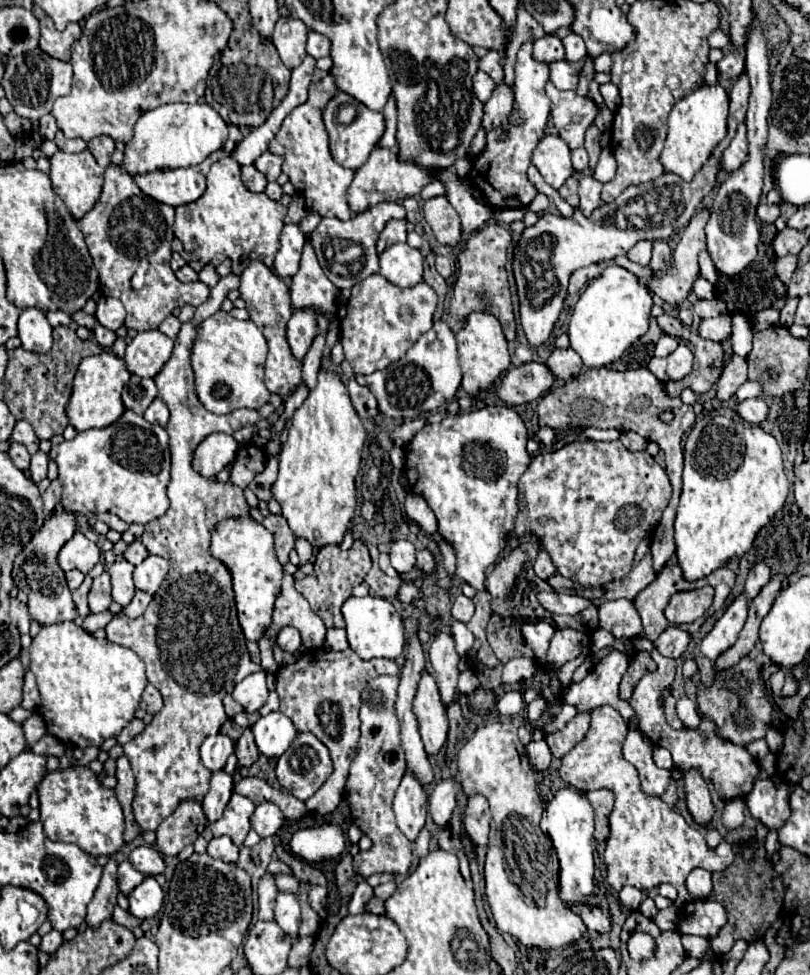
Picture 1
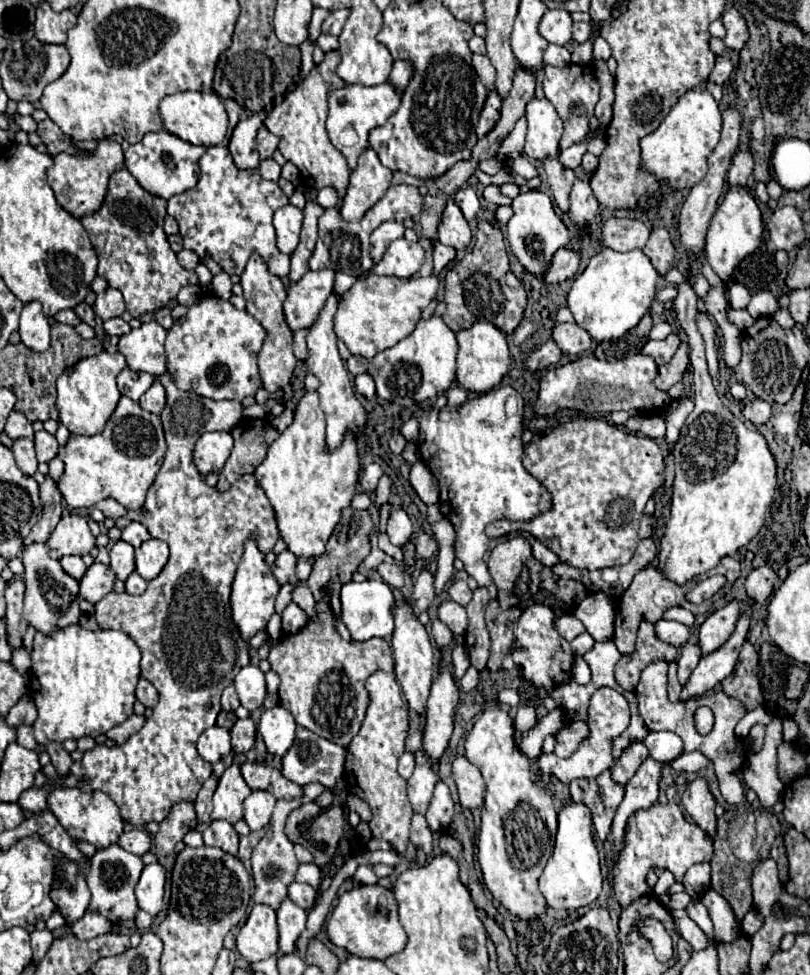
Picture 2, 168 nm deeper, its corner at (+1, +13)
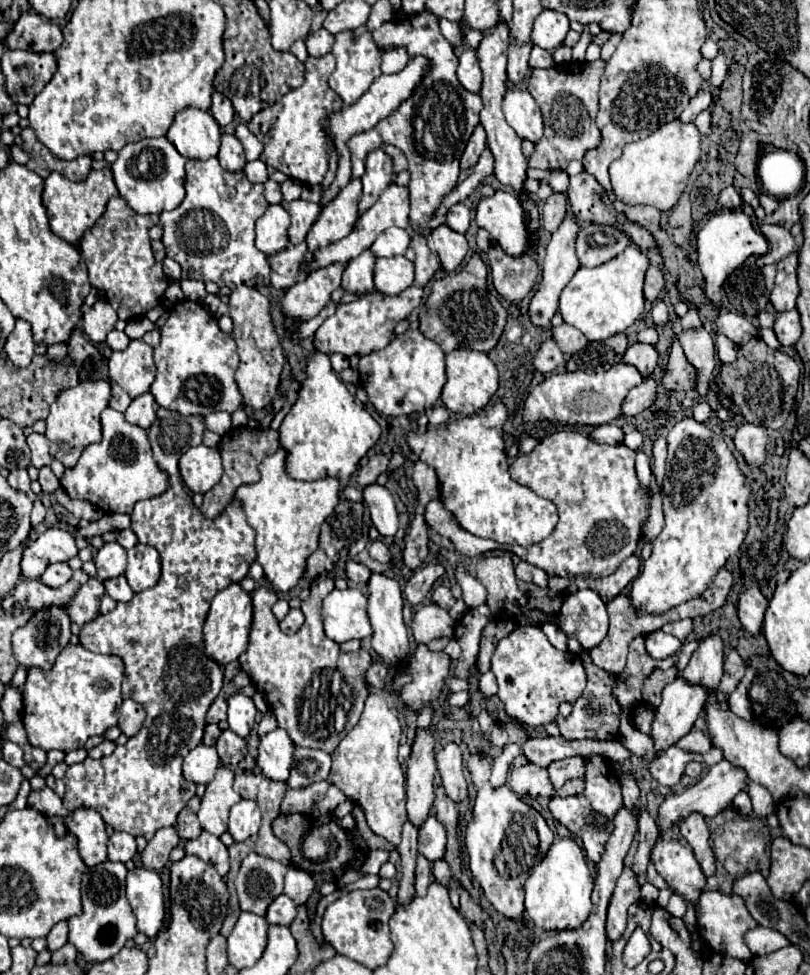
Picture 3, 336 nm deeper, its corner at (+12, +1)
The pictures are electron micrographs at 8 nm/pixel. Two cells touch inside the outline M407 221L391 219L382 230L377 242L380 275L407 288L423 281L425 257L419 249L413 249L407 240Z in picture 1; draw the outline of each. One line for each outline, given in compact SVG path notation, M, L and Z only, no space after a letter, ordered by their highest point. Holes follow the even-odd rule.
M391 219L386 224L386 228L382 230L377 242L377 253L381 254L383 251L395 245L395 243L404 243L407 240L407 221Z
M407 242L395 243L379 254L380 275L385 279L407 288L423 281L425 257L419 249L413 249Z

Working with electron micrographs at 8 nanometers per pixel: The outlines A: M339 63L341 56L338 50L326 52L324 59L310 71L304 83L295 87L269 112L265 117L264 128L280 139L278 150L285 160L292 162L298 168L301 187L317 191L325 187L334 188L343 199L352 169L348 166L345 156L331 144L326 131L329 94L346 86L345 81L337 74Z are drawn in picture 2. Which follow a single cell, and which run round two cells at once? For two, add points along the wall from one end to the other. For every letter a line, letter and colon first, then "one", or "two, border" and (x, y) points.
A: one

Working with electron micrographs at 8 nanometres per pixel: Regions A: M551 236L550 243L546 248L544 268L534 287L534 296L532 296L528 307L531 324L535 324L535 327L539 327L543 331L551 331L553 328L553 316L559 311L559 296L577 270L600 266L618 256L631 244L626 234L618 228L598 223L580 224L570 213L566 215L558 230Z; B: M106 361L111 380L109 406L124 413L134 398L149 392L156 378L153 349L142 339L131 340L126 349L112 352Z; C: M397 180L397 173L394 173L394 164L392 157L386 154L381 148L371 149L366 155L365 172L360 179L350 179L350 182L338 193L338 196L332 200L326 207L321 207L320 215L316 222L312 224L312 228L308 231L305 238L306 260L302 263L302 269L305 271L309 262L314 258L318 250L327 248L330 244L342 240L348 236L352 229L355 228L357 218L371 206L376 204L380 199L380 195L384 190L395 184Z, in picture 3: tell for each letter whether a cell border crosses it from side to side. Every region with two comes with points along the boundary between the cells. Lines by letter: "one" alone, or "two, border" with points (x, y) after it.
A: two, border (580, 224), (575, 236), (574, 251), (582, 267)
B: two, border (111, 382), (114, 381), (132, 399)
C: two, border (359, 179), (362, 187), (357, 201), (359, 214)

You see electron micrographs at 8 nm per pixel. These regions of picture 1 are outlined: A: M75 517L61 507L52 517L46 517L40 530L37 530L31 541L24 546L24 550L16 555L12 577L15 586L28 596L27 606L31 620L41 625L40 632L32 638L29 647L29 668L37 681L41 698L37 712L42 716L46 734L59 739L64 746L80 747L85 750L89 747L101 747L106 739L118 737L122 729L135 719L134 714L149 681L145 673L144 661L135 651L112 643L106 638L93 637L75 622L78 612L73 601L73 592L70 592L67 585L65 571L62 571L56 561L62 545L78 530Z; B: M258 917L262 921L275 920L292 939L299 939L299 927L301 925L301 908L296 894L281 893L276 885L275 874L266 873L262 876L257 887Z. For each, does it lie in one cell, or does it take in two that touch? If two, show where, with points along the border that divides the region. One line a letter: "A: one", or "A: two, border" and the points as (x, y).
A: two, border (74, 622), (64, 620), (41, 626)
B: two, border (279, 892), (276, 895), (274, 904), (275, 919)

